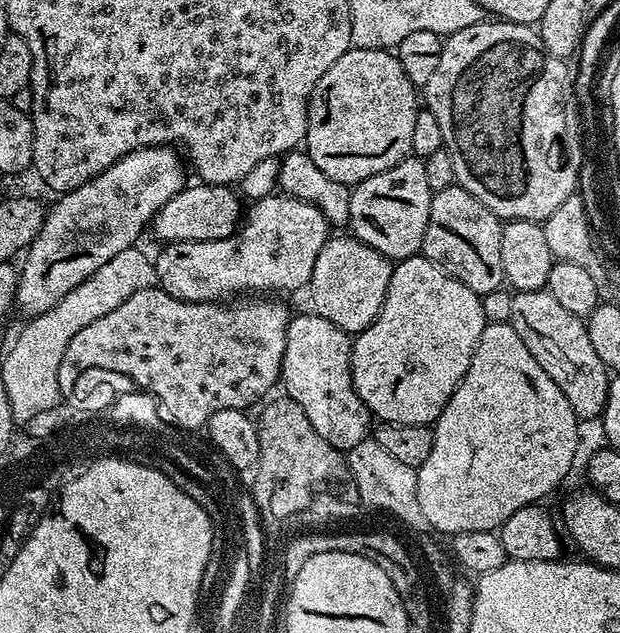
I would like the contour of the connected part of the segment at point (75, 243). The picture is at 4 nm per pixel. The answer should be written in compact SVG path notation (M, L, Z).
M161 146L159 148L139 148L130 154L126 154L122 158L118 158L118 162L114 162L114 166L107 168L102 174L98 174L90 182L86 182L82 186L78 186L74 190L63 193L59 197L60 200L53 208L47 209L44 221L42 222L42 230L38 230L38 234L34 238L34 242L26 249L26 255L23 257L24 264L20 268L20 289L16 295L16 303L19 310L25 312L25 317L31 318L42 314L46 310L50 310L50 306L58 306L58 302L62 302L62 298L66 298L66 294L70 294L70 290L74 290L74 286L78 286L82 282L86 282L86 278L90 278L90 274L94 274L94 270L98 270L105 262L110 262L110 258L114 258L114 254L122 254L122 250L133 247L137 243L136 240L151 225L152 217L158 214L158 210L162 210L162 206L166 206L166 202L170 202L170 198L174 198L174 194L178 194L186 187L184 180L184 168L186 172L186 164L182 159L181 153L172 146Z

